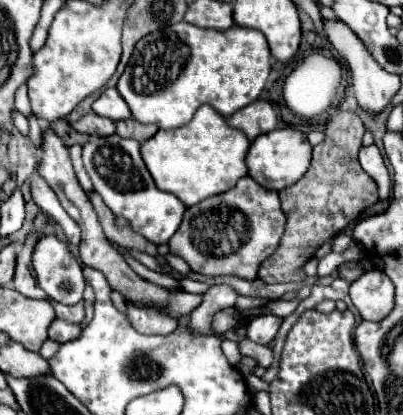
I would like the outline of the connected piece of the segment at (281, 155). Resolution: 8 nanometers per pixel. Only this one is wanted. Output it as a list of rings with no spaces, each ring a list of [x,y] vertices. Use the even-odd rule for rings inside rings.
[[[293,128],[273,130],[273,132],[257,136],[251,142],[249,152],[245,156],[249,176],[263,188],[277,190],[277,192],[293,186],[303,176],[303,172],[309,168],[309,160],[311,160],[311,146],[309,146],[305,134],[299,130],[293,130]]]

